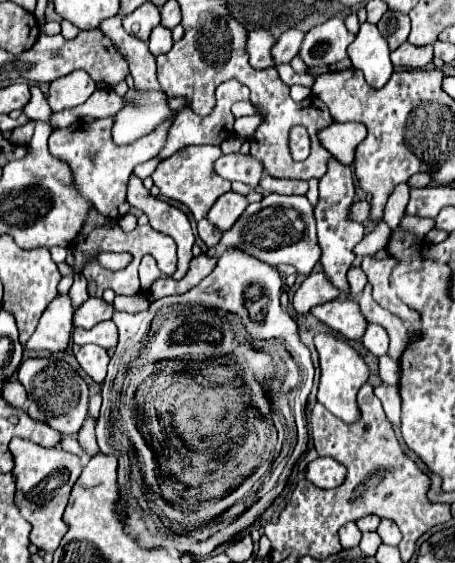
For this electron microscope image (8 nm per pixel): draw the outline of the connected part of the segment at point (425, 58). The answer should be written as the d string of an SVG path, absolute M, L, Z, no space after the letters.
M403 43L397 51L391 53L391 61L397 69L401 69L401 67L423 69L433 61L433 45L415 47L411 43Z

